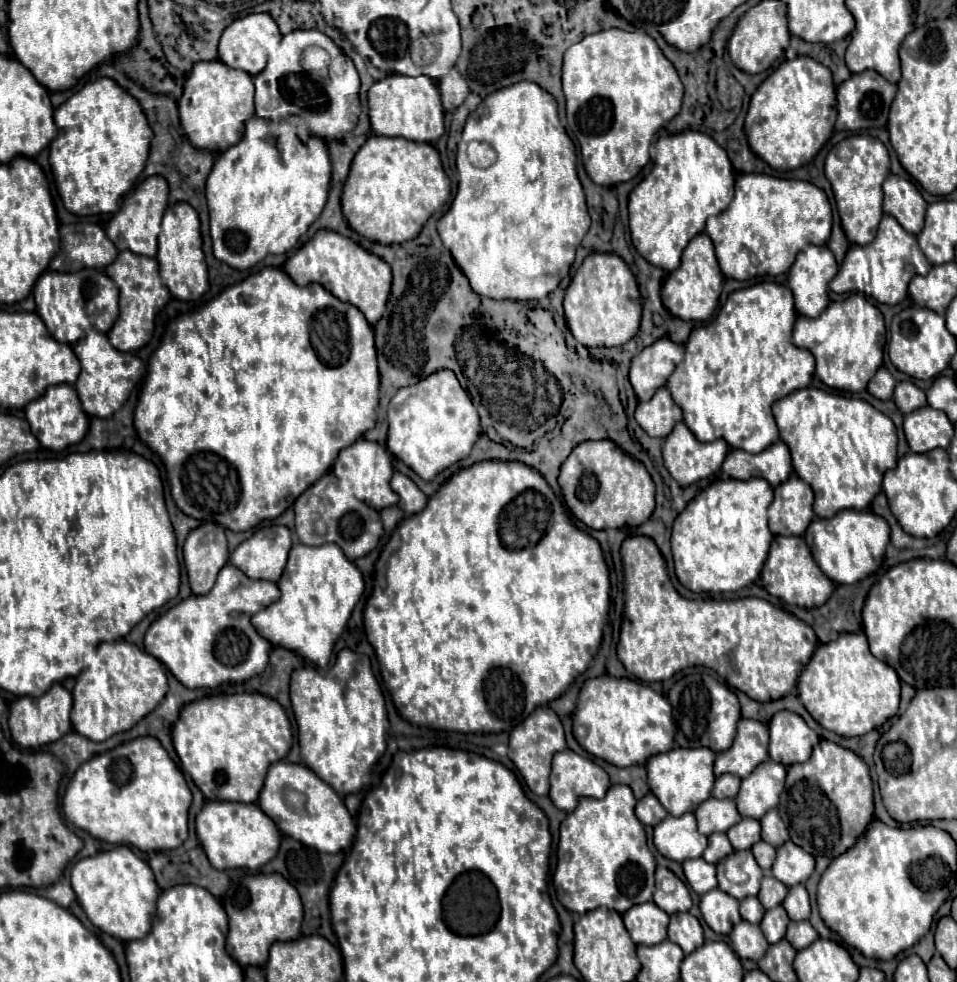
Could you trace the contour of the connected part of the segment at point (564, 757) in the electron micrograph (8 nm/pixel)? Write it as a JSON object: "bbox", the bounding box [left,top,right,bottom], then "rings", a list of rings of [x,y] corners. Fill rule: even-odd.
{"bbox":[549,749,609,813],"rings":[[[563,749],[553,757],[549,797],[561,811],[571,813],[579,797],[603,799],[609,789],[607,773],[587,757]]]}

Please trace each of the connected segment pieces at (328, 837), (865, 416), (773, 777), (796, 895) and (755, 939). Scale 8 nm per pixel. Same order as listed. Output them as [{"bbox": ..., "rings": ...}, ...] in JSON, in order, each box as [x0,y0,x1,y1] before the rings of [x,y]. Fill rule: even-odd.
[{"bbox":[259,761,357,853],"rings":[[[277,761],[269,767],[269,779],[265,779],[265,787],[259,795],[259,807],[277,823],[283,835],[293,837],[307,847],[313,847],[323,853],[339,853],[353,845],[353,839],[357,832],[357,825],[349,811],[343,805],[343,799],[327,785],[323,783],[313,771],[309,771],[305,765],[293,765],[285,761]],[[285,789],[293,789],[305,795],[305,807],[295,809],[289,807],[283,799]],[[285,819],[289,823],[285,823]]]},{"bbox":[773,387,897,519],"rings":[[[807,387],[801,391],[793,391],[791,395],[773,403],[773,415],[779,427],[781,441],[787,443],[793,457],[793,471],[799,479],[811,485],[815,493],[813,511],[821,519],[829,519],[843,509],[867,509],[873,497],[881,491],[883,475],[889,469],[897,467],[897,433],[893,421],[871,407],[867,401],[845,397],[839,393],[827,393],[823,389]]]},{"bbox":[735,759,787,819],"rings":[[[771,759],[755,767],[753,773],[741,781],[739,795],[735,797],[739,813],[743,817],[761,819],[769,809],[777,807],[785,785],[785,775],[787,769]]]},{"bbox":[783,885,811,921],"rings":[[[805,885],[791,887],[787,899],[783,901],[783,907],[785,907],[785,911],[787,911],[787,915],[789,915],[791,921],[803,921],[803,919],[809,919],[811,907],[809,907],[809,895],[807,895]]]},{"bbox":[729,921,769,961],"rings":[[[745,921],[737,923],[737,927],[733,927],[733,931],[729,935],[729,943],[741,959],[753,959],[753,961],[759,961],[769,947],[759,925],[745,923]]]}]

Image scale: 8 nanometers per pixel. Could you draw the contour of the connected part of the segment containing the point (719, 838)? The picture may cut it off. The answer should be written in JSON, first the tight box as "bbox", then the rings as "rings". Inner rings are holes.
{"bbox":[703,835,733,865],"rings":[[[709,835],[709,847],[705,849],[703,859],[707,863],[717,865],[721,859],[725,859],[731,853],[733,853],[733,847],[731,847],[727,835]]]}

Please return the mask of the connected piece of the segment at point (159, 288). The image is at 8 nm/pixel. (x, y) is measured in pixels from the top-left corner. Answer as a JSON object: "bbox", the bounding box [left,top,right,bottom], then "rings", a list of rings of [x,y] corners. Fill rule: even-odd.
{"bbox":[105,251,171,351],"rings":[[[121,251],[119,257],[105,269],[105,273],[109,279],[115,281],[119,289],[119,309],[121,309],[117,323],[107,333],[109,343],[117,351],[137,351],[149,343],[155,329],[155,317],[171,299],[169,291],[159,281],[159,269],[155,259],[143,259],[133,255],[131,251]]]}

